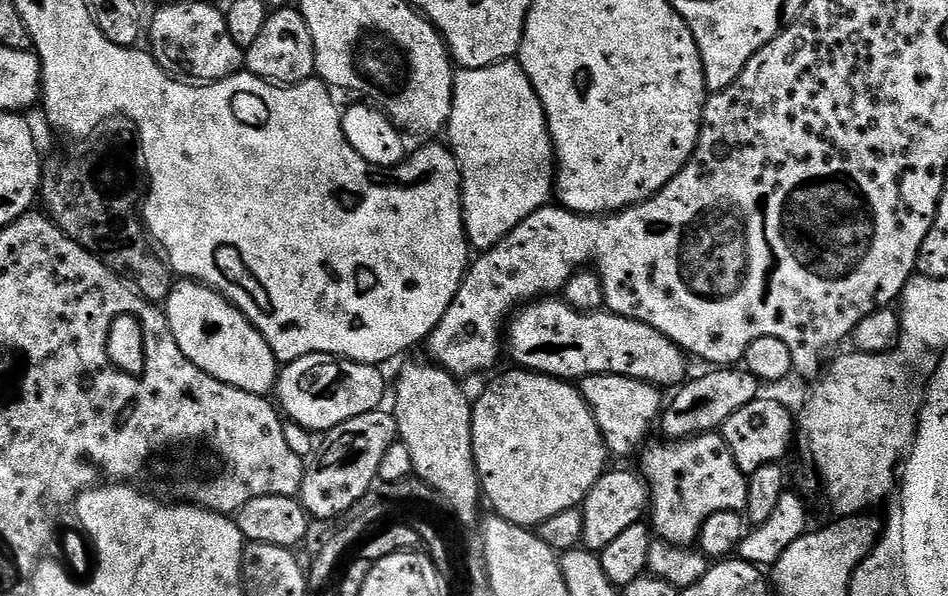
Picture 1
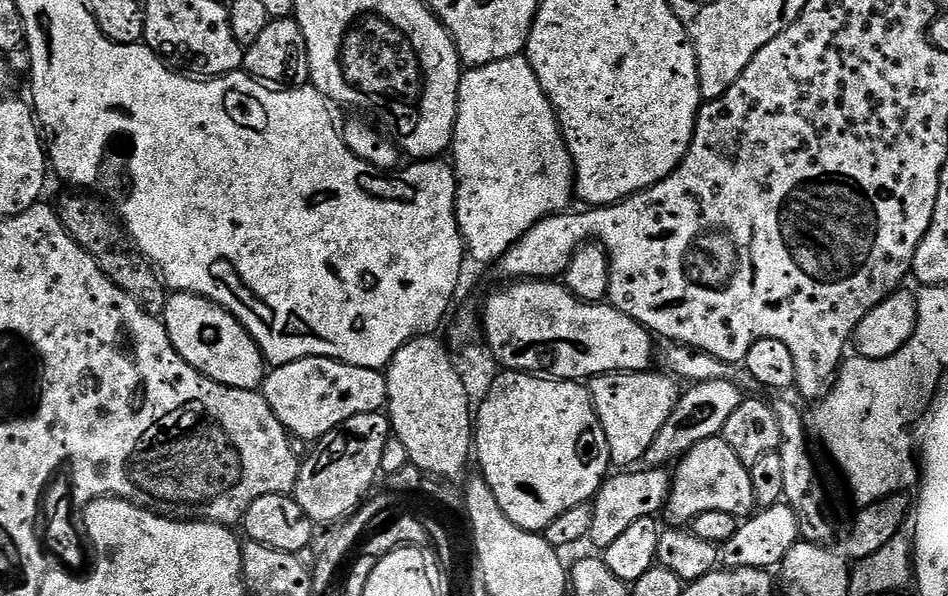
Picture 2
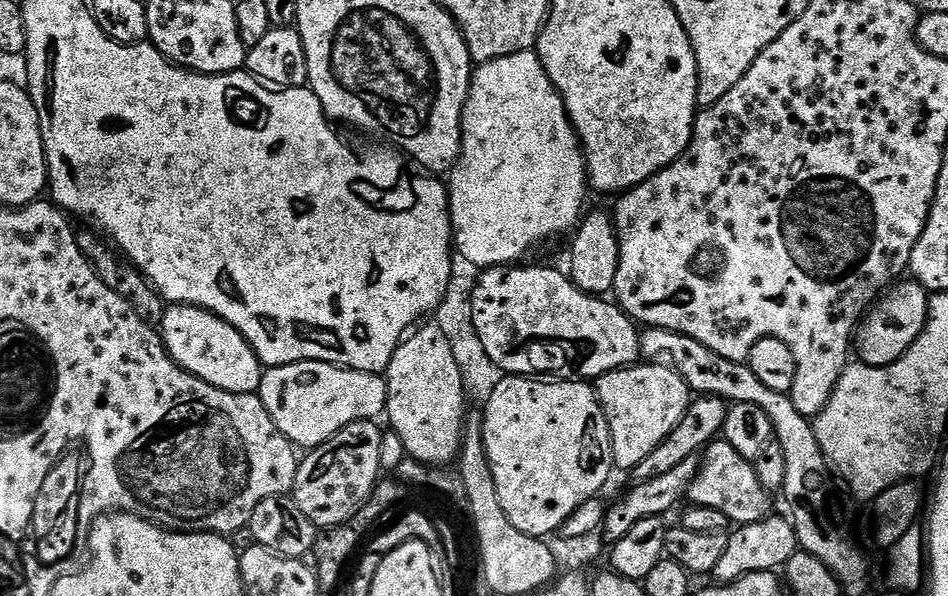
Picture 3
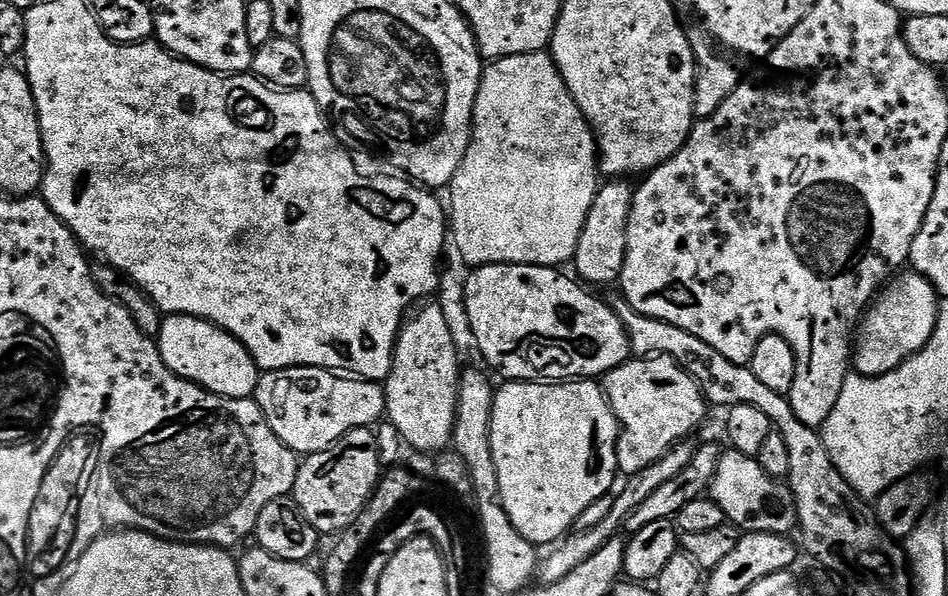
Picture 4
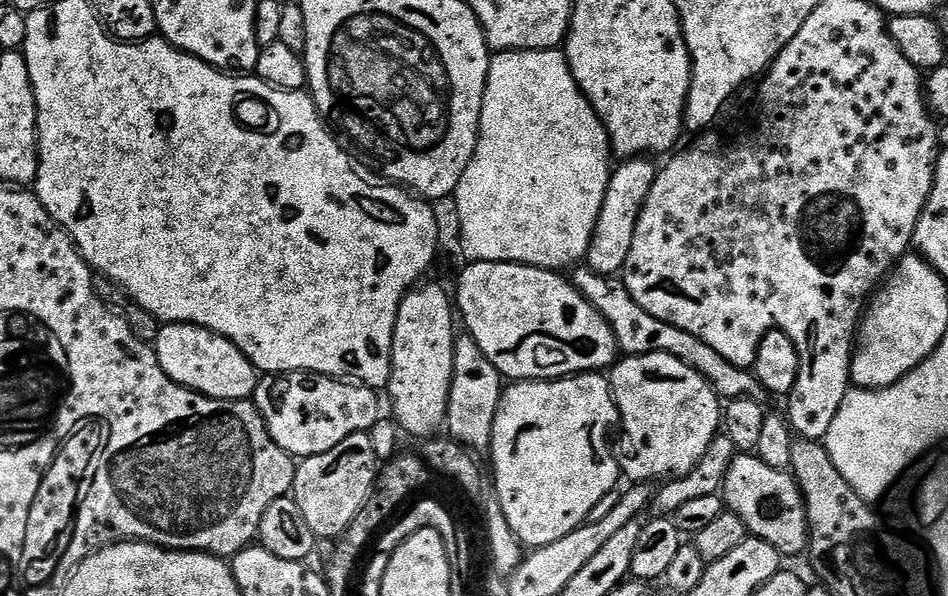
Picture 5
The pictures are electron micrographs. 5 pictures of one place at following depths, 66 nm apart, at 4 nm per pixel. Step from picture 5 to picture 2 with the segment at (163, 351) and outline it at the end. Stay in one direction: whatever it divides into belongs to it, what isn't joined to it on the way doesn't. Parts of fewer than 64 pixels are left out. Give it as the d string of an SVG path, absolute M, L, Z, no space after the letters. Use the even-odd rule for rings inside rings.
M172 292L162 317L170 342L194 370L235 388L259 389L266 375L266 361L254 338L222 306L192 292Z

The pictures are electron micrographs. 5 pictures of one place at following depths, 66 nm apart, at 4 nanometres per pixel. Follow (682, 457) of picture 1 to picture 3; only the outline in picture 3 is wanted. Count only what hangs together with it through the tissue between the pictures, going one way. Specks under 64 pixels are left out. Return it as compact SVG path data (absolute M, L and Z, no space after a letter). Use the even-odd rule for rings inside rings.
M723 438L713 440L704 449L700 469L688 487L687 499L698 506L714 506L714 510L722 510L722 514L726 514L736 526L762 522L774 512L773 497L758 482L752 461L742 458L742 454L738 454L738 450Z

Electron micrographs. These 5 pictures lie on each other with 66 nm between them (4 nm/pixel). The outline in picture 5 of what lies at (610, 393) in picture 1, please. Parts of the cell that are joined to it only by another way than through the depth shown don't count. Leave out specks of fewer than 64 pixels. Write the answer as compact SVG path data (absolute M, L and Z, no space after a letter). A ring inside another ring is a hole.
M665 352L617 359L610 369L610 383L620 412L620 424L633 448L633 452L619 457L623 479L628 482L657 482L693 472L722 428L722 400L716 395L712 383L702 378L698 370L686 366L686 362Z

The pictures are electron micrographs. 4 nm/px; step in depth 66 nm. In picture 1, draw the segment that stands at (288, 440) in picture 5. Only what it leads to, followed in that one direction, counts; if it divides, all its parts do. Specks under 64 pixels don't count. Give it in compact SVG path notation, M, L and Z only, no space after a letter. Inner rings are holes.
M315 352L285 363L274 392L280 395L279 407L291 423L313 434L327 434L334 426L350 422L358 414L375 412L383 405L380 403L384 400L384 376L380 372L383 371L374 364L359 364L343 356Z

